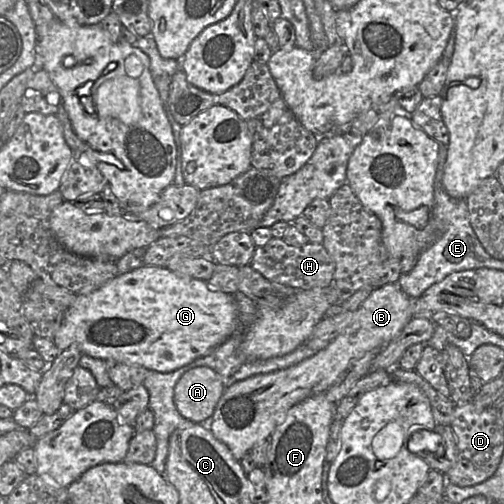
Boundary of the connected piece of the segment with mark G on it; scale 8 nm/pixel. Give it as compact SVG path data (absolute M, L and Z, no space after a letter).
M143 265L117 275L90 294L78 295L66 311L53 342L60 352L77 344L83 355L169 373L209 354L240 330L238 307L233 294L213 290L206 281L180 275L167 267Z

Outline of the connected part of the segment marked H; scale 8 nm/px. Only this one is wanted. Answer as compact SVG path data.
M274 237L264 246L255 248L249 266L272 282L301 289L328 286L335 272L335 262L322 243L308 242L303 246L293 246L282 238Z

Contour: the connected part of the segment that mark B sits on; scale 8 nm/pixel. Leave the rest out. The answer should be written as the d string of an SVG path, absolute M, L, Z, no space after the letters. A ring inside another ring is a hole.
M388 283L374 289L354 312L355 315L351 324L340 335L330 341L325 348L319 350L313 356L288 368L257 374L237 381L224 389L210 418L209 430L216 439L229 448L236 460L240 461L255 445L264 439L268 439L276 426L284 421L285 415L291 407L308 397L325 393L353 360L361 358L370 350L383 349L414 317L412 299L395 283Z

